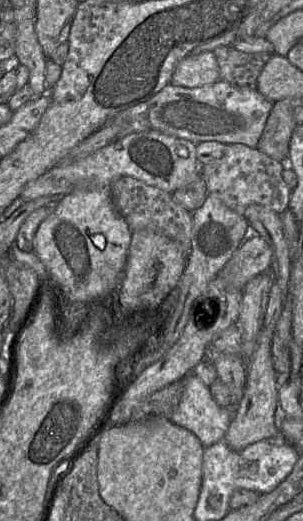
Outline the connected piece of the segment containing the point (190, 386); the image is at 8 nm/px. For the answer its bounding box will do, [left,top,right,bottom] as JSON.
[171,372,234,447]

